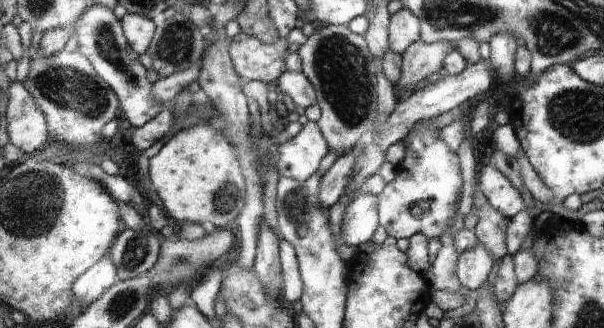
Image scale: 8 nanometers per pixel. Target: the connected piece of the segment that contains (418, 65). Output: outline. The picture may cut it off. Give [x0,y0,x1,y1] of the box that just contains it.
[394,36,453,99]

